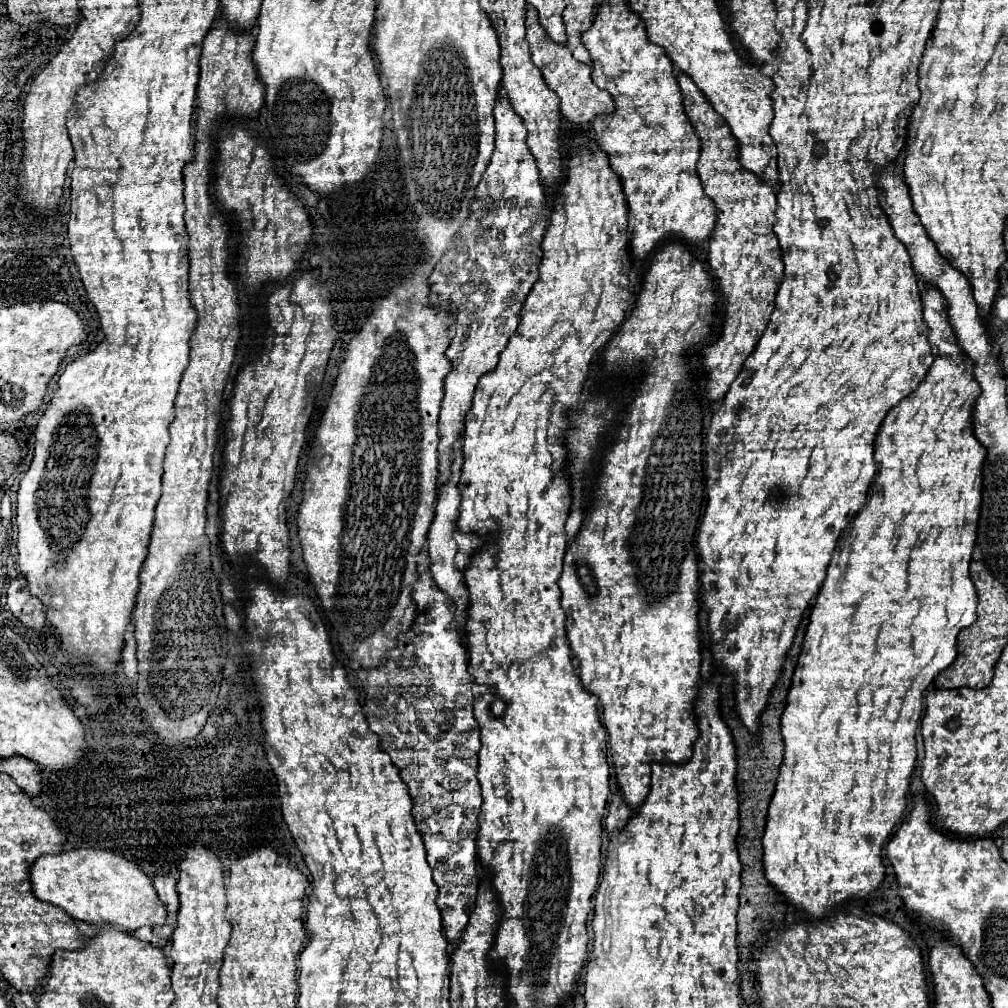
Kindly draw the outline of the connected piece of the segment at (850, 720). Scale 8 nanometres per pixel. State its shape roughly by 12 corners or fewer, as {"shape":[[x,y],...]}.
{"shape":[[980,386],[884,418],[782,714],[766,880],[884,880],[922,694],[976,620]]}

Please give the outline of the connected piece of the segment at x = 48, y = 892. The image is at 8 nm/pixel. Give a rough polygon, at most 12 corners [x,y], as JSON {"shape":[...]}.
{"shape":[[108,850],[44,854],[36,898],[126,932],[166,908],[134,862]]}

